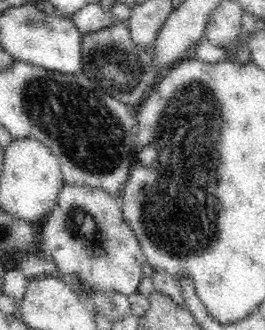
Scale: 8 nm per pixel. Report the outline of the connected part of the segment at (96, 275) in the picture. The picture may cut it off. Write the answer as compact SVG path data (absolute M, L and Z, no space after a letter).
M65 184L58 194L56 205L41 225L38 239L39 251L51 255L62 273L75 273L84 288L116 290L130 296L138 290L138 284L143 279L142 265L146 258L141 243L130 224L124 219L119 201L110 198L110 195L102 190L90 186Z

